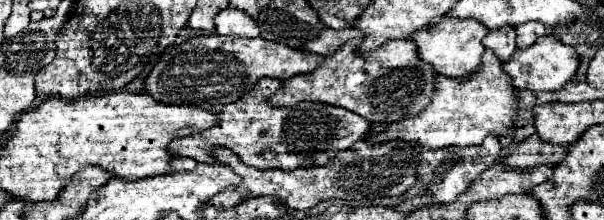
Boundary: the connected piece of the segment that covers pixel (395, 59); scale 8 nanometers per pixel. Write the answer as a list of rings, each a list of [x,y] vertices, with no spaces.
[[[361,40],[345,42],[339,50],[335,50],[331,56],[327,56],[325,62],[319,64],[315,70],[285,80],[281,84],[281,88],[267,98],[267,102],[271,106],[281,106],[281,108],[283,106],[285,108],[295,106],[295,104],[305,102],[305,100],[341,106],[345,110],[351,110],[351,112],[363,116],[367,122],[397,122],[399,118],[407,118],[411,114],[417,114],[423,106],[427,106],[427,102],[433,96],[437,74],[431,70],[431,66],[427,66],[423,60],[419,60],[417,50],[415,50],[415,42],[411,42],[411,40],[387,40],[385,44],[381,44],[379,48],[369,50],[369,52],[357,52],[359,44],[361,44]]]

